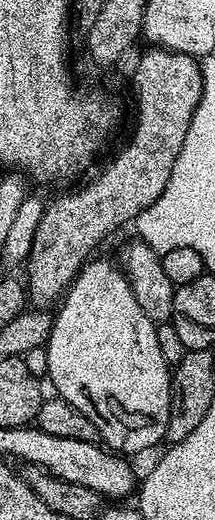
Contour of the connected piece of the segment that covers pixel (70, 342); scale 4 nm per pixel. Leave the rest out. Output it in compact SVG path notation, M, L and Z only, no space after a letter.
M89 259L85 263L55 309L46 345L47 379L52 380L59 399L70 402L74 410L86 414L86 418L94 422L97 437L111 451L117 454L144 452L166 437L166 426L170 422L172 373L158 347L156 324L146 318L146 310L138 306L138 298L134 298L134 290L128 285L127 276L115 263L112 265L108 260L96 259Z

